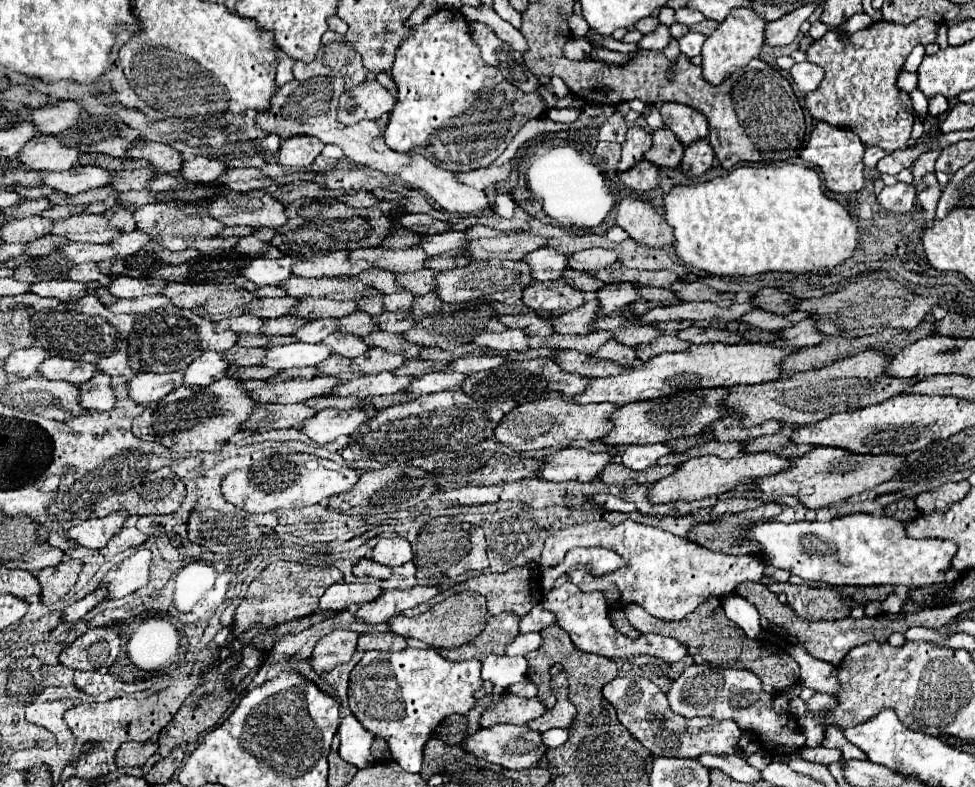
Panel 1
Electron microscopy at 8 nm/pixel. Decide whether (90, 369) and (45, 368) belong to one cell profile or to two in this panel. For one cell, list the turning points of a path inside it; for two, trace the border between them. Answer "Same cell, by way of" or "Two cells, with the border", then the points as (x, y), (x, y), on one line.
Same cell, by way of (88, 371), (74, 376)

